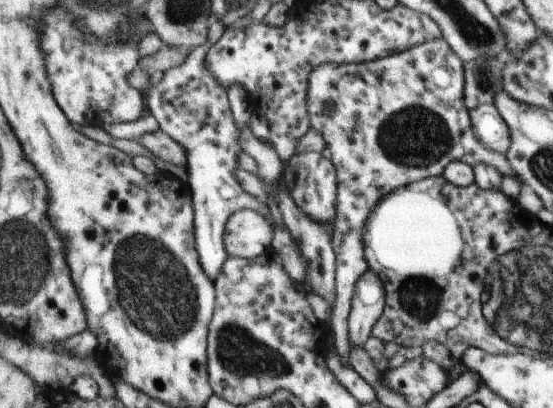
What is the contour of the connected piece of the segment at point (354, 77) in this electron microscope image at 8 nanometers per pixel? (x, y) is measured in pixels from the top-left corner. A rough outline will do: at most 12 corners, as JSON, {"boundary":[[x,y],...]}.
{"boundary":[[442,37],[312,72],[336,166],[333,347],[369,270],[380,200],[452,162],[518,178],[464,104]]}

